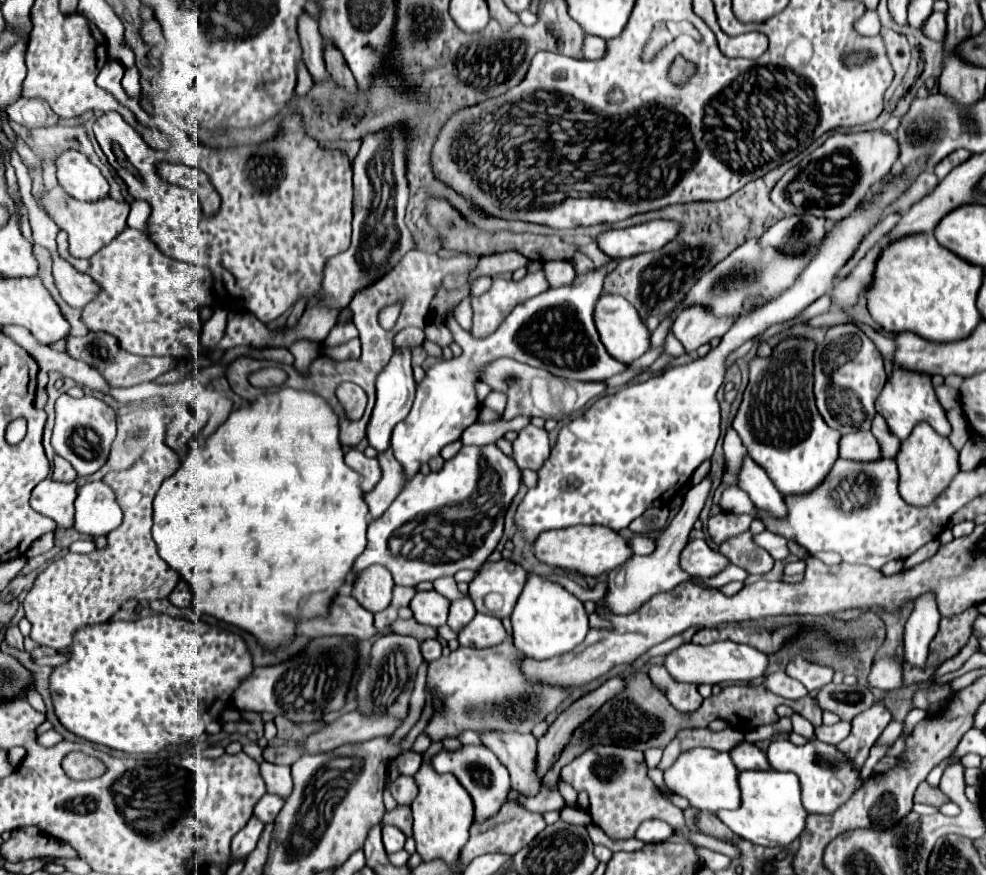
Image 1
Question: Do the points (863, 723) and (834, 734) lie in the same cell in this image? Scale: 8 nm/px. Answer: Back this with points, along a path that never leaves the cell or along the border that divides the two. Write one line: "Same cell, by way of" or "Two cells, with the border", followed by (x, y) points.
Two cells, with the border (836, 746), (836, 744), (843, 742), (850, 735), (851, 723)

